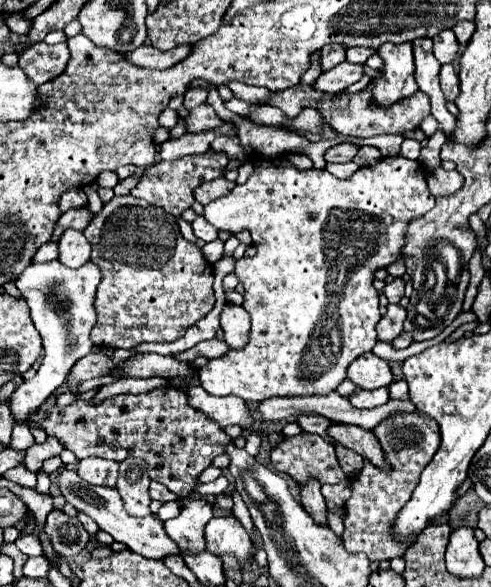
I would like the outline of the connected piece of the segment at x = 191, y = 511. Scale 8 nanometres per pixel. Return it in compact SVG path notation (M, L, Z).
M178 499L182 509L164 523L166 533L176 539L182 549L204 549L204 527L212 519L212 505L204 499Z

